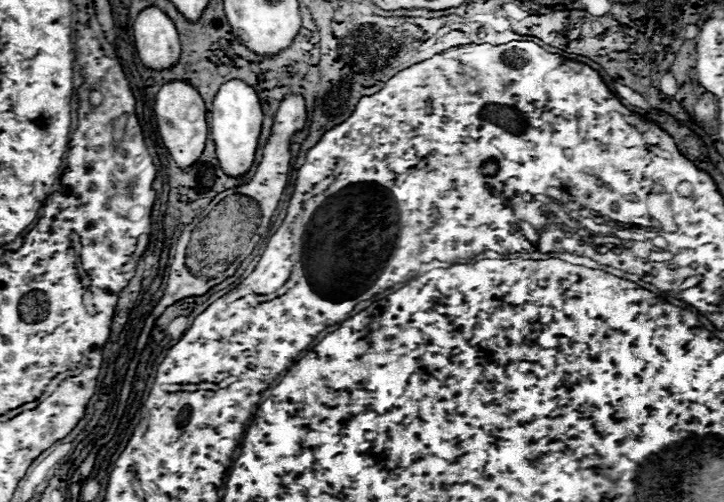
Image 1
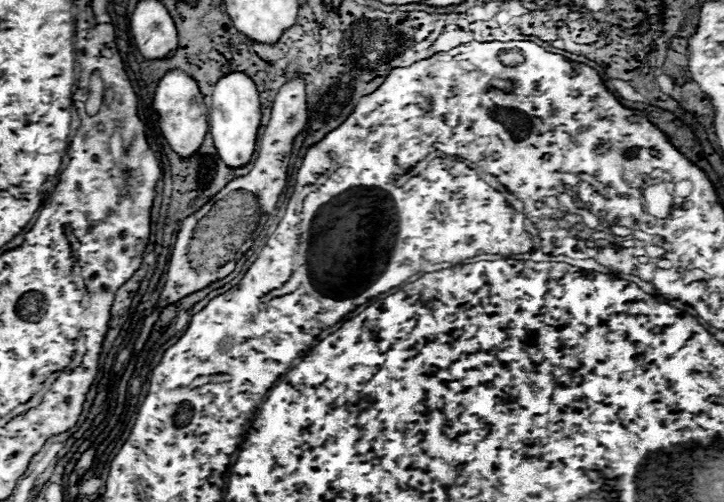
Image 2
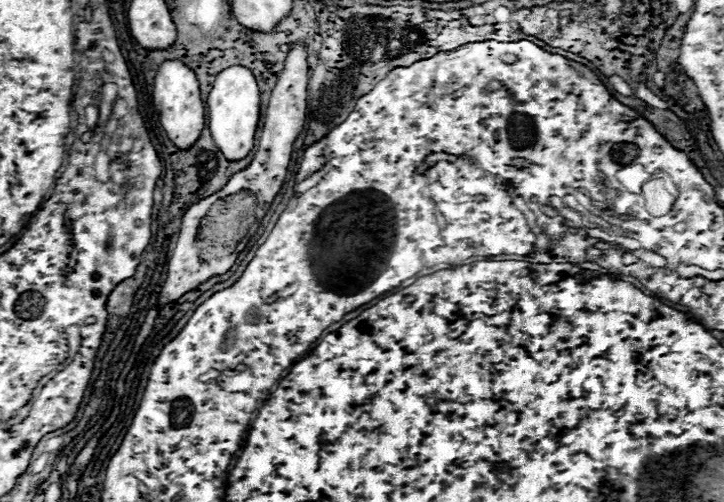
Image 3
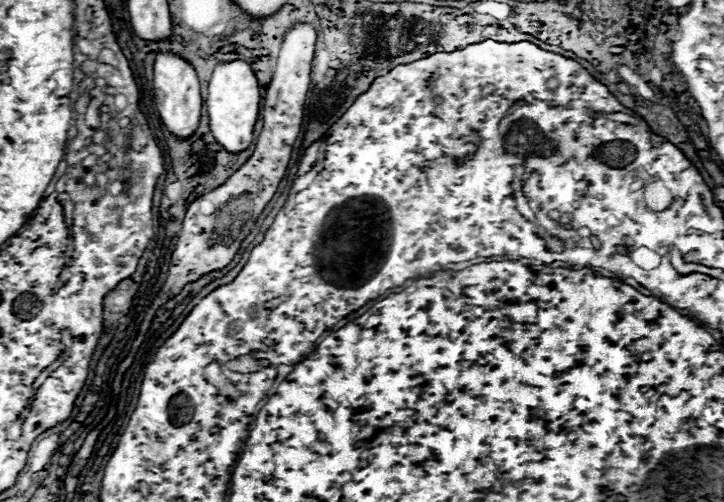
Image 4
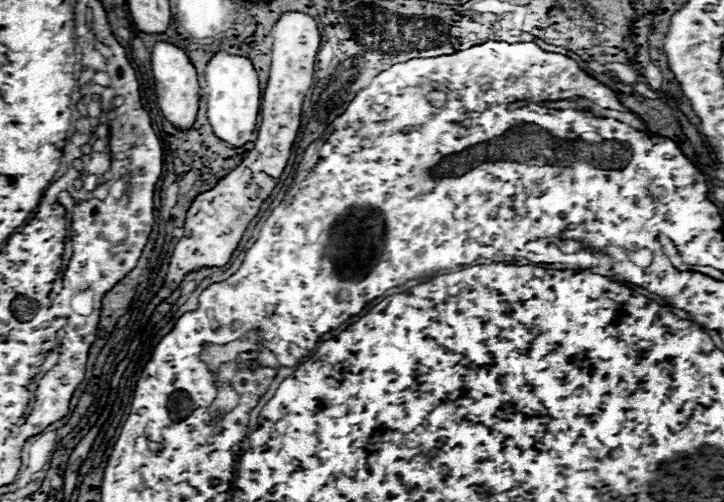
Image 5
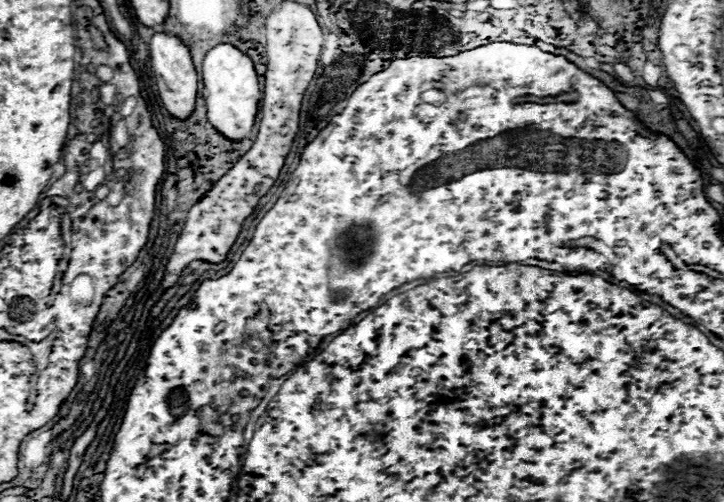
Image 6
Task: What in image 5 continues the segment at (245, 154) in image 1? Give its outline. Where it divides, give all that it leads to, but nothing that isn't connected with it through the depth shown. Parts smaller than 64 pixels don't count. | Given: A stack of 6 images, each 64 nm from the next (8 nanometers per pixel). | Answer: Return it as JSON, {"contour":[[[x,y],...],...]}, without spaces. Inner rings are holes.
{"contour":[[[218,50],[208,62],[204,78],[206,78],[208,122],[212,124],[212,130],[224,142],[232,146],[244,146],[252,138],[260,108],[260,84],[252,62],[248,58]]]}

